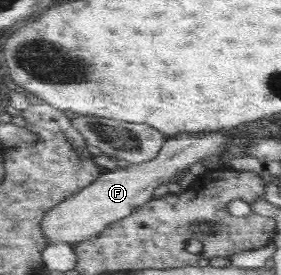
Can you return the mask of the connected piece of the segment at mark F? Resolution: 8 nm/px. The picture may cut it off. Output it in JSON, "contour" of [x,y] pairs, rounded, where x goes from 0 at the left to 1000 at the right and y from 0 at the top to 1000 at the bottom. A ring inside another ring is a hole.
{"contour":[[[769,476],[726,487],[633,487],[630,495],[598,498],[548,578],[520,593],[466,596],[452,611],[420,607],[409,618],[359,629],[324,673],[313,673],[313,680],[292,687],[288,698],[270,702],[263,713],[242,716],[231,731],[221,731],[221,742],[199,745],[192,767],[164,789],[164,811],[149,825],[160,825],[185,880],[210,869],[214,876],[246,876],[263,887],[306,865],[335,862],[377,833],[395,807],[463,782],[484,749],[530,738],[544,724],[544,698],[562,676],[612,669],[616,655],[655,629],[676,596],[740,567],[786,560],[790,535],[819,516],[815,487],[815,476]]]}

